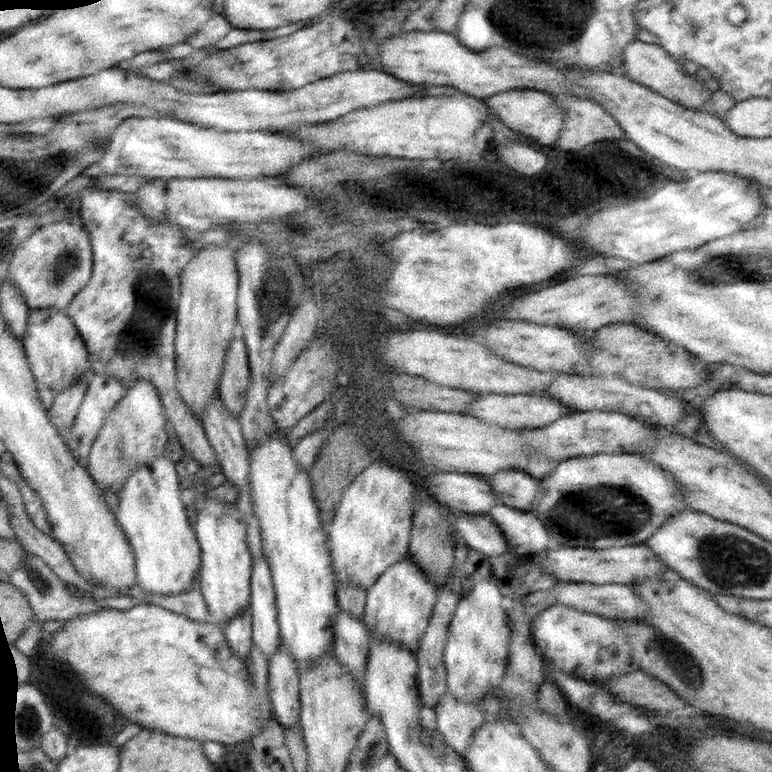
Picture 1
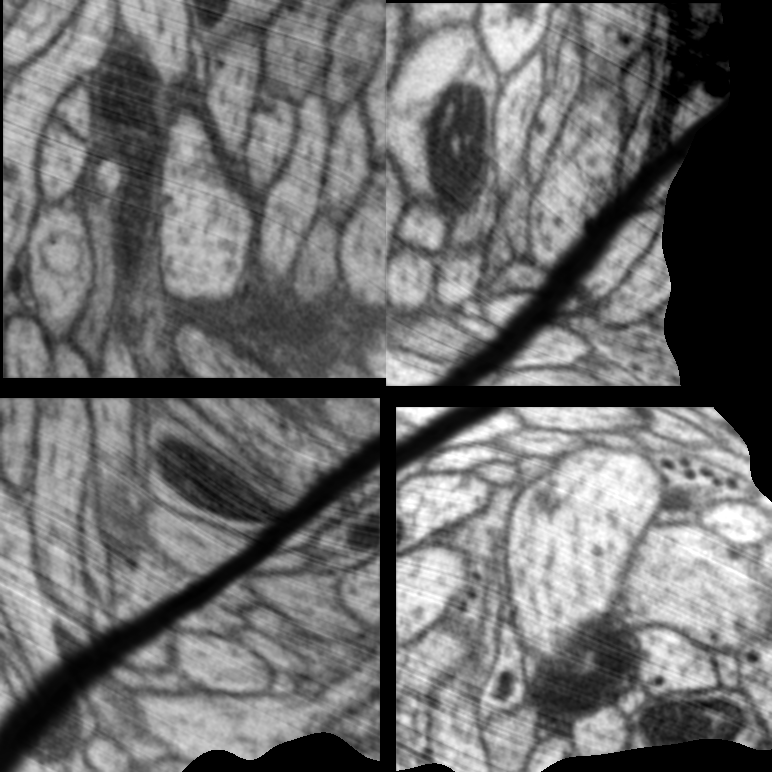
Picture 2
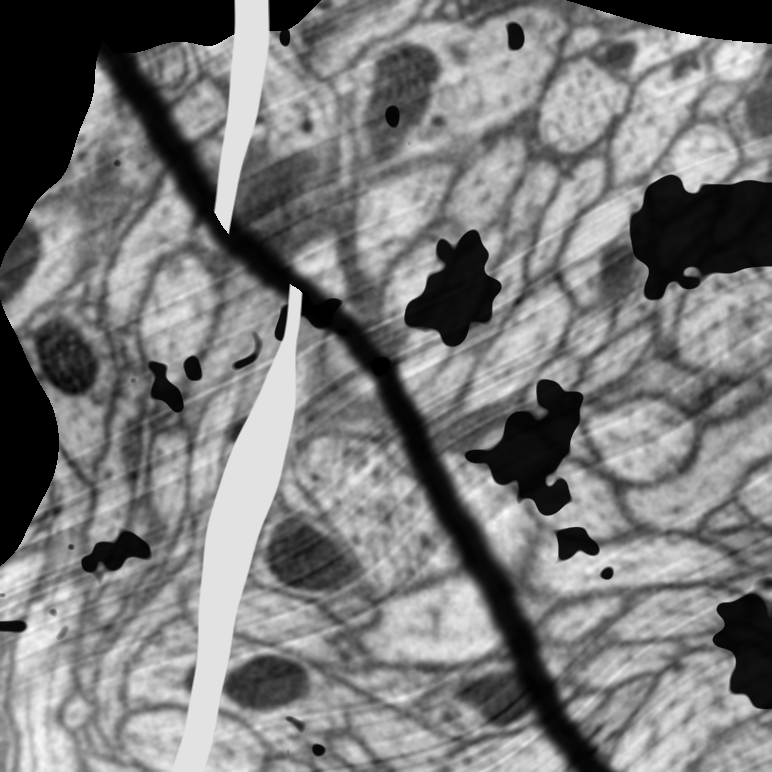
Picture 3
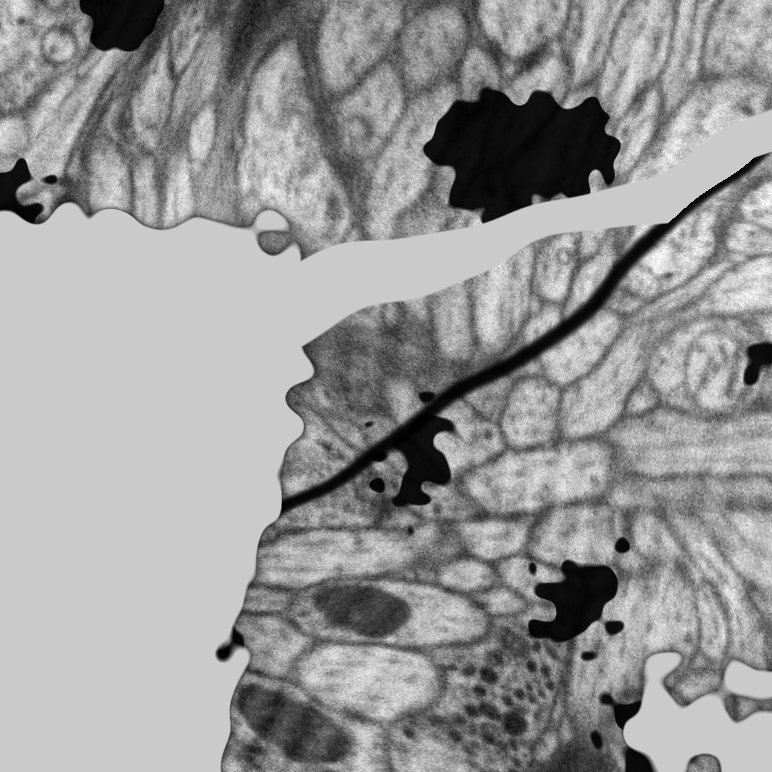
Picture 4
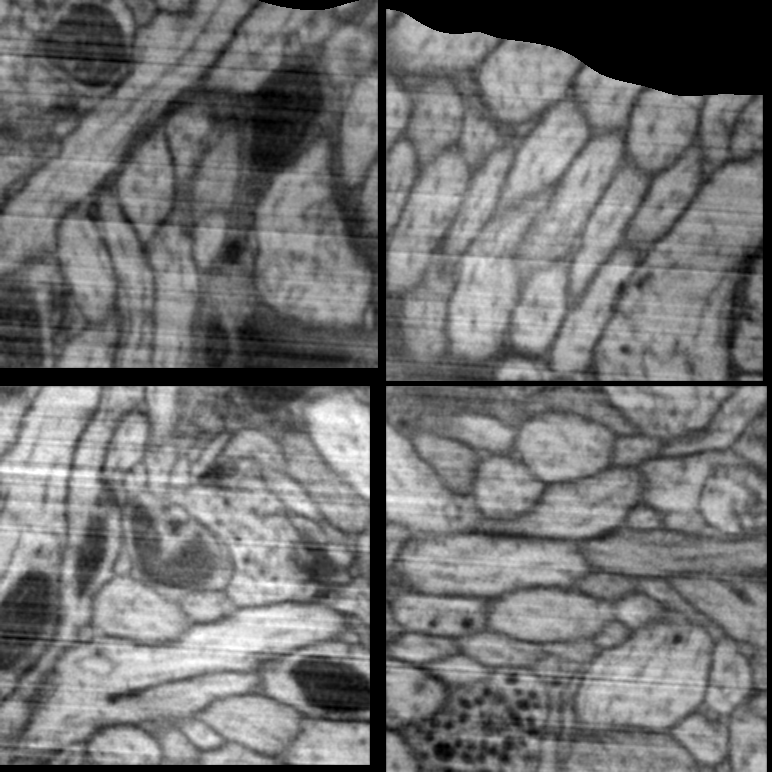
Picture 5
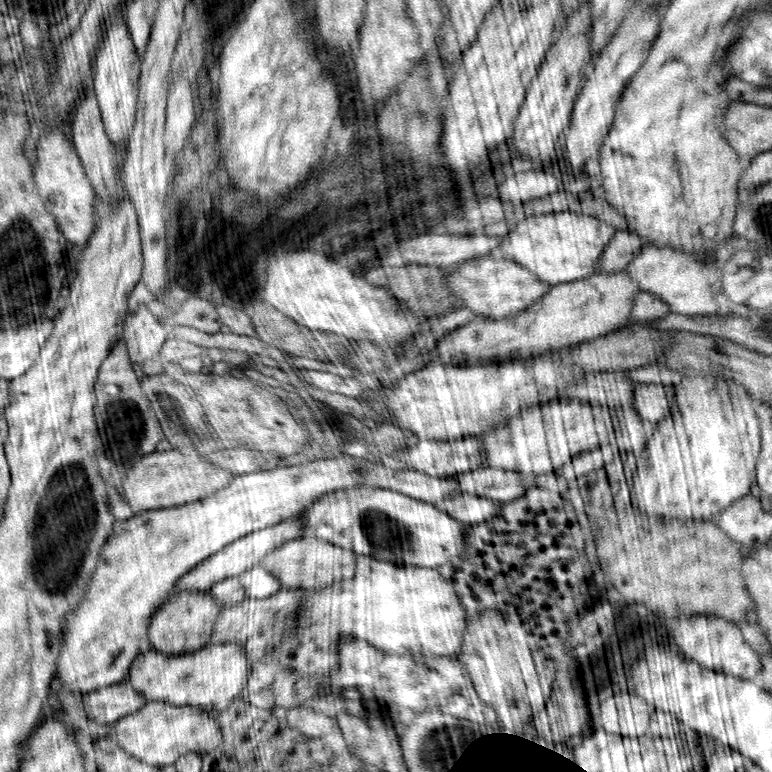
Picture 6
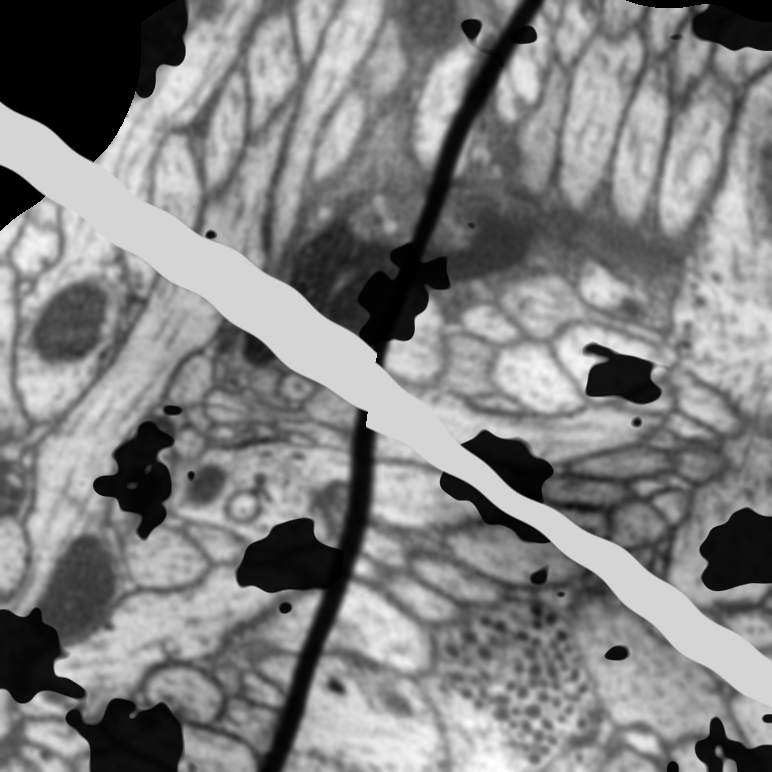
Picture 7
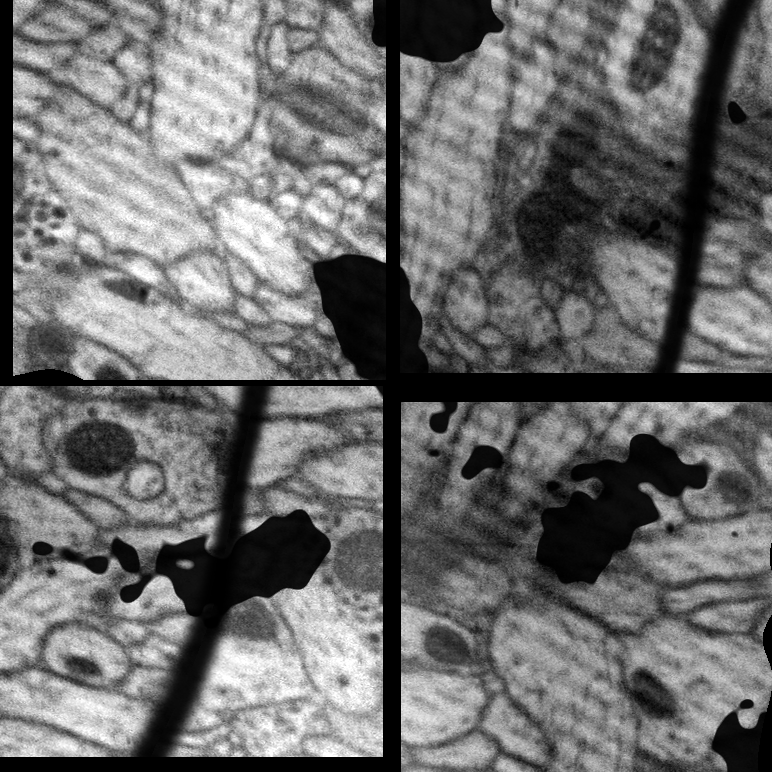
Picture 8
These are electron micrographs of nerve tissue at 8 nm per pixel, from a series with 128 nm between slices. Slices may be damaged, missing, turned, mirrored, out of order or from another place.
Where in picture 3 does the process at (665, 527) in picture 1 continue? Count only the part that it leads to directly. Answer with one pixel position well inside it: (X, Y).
(701, 160)

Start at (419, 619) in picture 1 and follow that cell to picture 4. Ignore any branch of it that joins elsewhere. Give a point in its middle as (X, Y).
(530, 413)

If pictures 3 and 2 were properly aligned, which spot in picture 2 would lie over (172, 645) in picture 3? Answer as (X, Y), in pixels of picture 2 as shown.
(138, 579)

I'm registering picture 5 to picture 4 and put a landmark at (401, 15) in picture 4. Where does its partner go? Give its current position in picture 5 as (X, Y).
(398, 133)

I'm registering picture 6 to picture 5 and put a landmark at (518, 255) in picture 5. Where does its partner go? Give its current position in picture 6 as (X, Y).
(505, 92)

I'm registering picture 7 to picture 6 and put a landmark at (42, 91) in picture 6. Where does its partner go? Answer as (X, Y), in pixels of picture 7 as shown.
(183, 109)

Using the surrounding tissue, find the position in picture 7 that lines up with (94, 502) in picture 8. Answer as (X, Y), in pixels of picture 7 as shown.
(192, 532)

